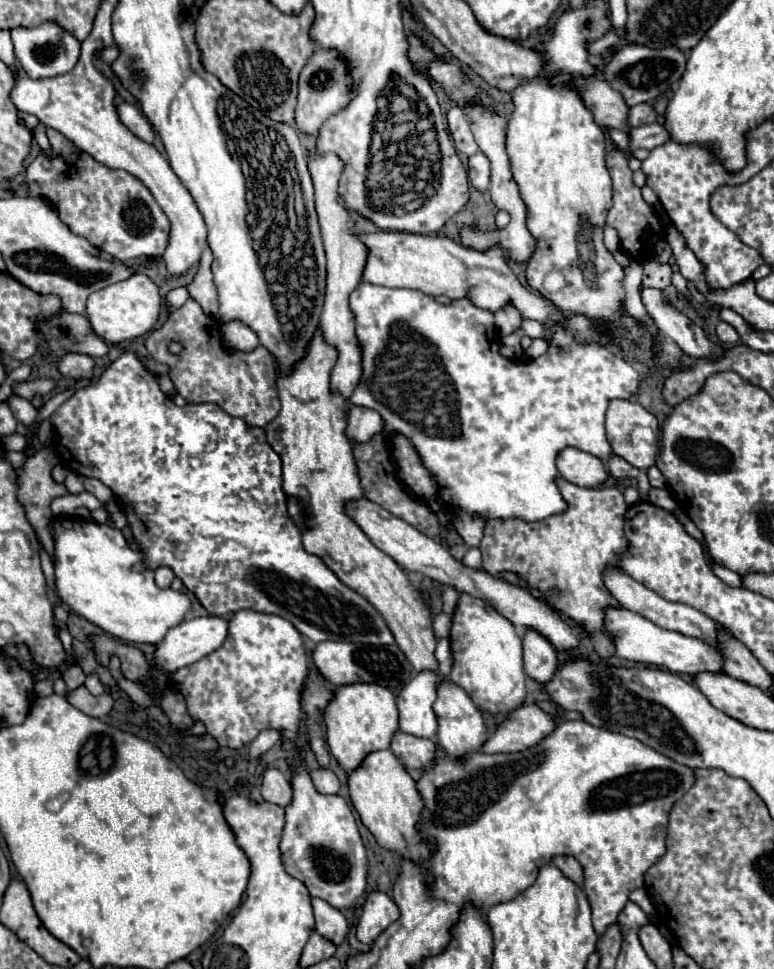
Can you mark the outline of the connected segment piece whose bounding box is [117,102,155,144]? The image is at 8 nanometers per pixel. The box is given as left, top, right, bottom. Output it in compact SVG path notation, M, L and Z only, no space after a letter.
M123 102L119 108L117 108L117 114L121 118L121 122L141 140L145 142L153 142L155 140L155 132L151 128L151 124L147 122L147 118L141 114L141 110L137 106L131 106L127 102Z

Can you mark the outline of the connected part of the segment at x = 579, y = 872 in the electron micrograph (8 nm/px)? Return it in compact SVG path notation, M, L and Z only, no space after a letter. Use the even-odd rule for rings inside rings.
M553 856L551 860L565 876L569 876L571 880L575 880L577 884L583 882L583 868L581 864L573 858L573 856Z

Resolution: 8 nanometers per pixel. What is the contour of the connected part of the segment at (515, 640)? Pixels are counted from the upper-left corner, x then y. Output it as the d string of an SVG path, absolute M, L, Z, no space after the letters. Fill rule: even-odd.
M467 592L459 594L451 626L451 652L453 668L449 680L459 684L479 710L487 710L493 716L499 716L523 704L525 672L521 636L517 634L515 626L485 600Z

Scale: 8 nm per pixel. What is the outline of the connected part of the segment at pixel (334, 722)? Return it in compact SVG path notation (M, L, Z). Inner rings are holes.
M343 684L333 690L333 698L323 710L323 720L327 726L327 746L331 754L339 760L343 770L353 770L363 762L363 758L373 750L389 748L391 736L397 726L397 706L395 696L389 688L381 684Z

